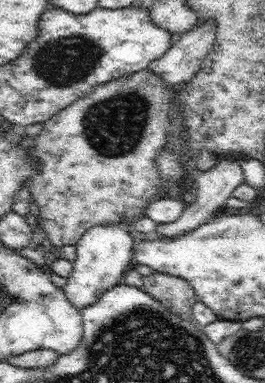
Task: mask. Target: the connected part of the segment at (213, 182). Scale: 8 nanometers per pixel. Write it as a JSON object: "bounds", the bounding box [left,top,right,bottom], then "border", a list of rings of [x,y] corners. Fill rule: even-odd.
{"bounds":[155,160,245,237],"border":[[[220,160],[209,171],[200,171],[199,177],[197,177],[197,185],[199,185],[197,199],[191,199],[187,209],[183,209],[183,213],[173,223],[159,223],[160,226],[155,229],[157,236],[177,237],[181,234],[189,233],[192,229],[197,229],[199,225],[203,225],[213,216],[219,207],[225,205],[225,201],[231,197],[231,193],[242,183],[245,183],[245,174],[243,174],[243,168],[241,168],[237,160]]]}

